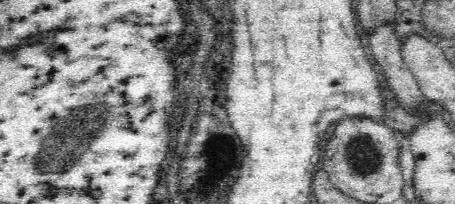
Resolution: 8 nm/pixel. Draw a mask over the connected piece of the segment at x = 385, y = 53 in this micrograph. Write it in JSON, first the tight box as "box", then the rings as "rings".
{"box":[367,21,425,108],"rings":[[[393,21],[383,22],[383,24],[375,26],[375,28],[367,34],[367,38],[370,42],[372,53],[374,54],[374,60],[381,65],[383,72],[385,72],[385,80],[387,80],[391,92],[397,96],[397,102],[405,108],[417,108],[419,101],[422,101],[425,98],[420,91],[415,77],[412,75],[412,72],[407,69],[407,65],[403,62],[403,57],[400,53],[402,42],[395,32]]]}

